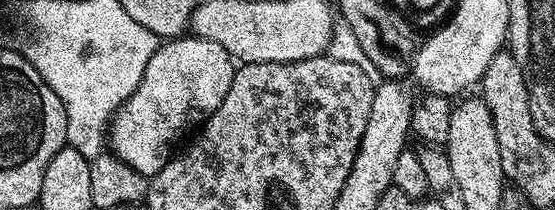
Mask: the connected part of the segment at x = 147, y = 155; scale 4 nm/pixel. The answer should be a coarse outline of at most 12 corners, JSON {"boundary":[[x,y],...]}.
{"boundary":[[219,43],[160,44],[111,119],[109,149],[153,178],[237,65]]}

